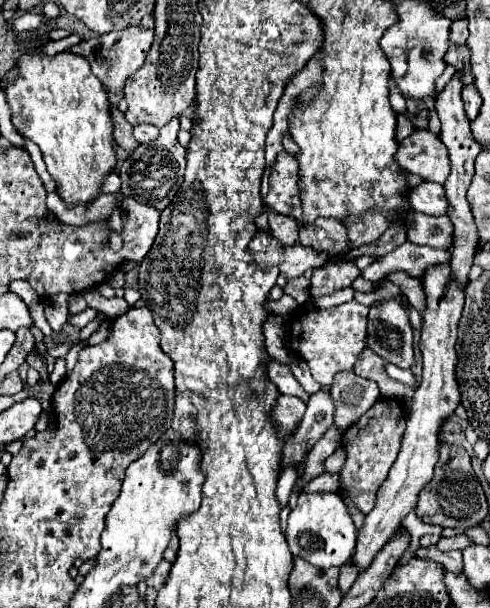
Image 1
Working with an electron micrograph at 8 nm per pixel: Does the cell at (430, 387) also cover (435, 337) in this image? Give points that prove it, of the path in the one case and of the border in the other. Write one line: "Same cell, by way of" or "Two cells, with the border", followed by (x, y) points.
Same cell, by way of (434, 385)

